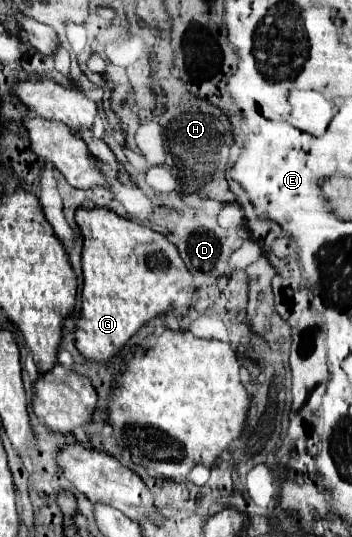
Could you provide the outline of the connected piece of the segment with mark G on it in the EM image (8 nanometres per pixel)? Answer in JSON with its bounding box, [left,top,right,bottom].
[75,205,197,361]

